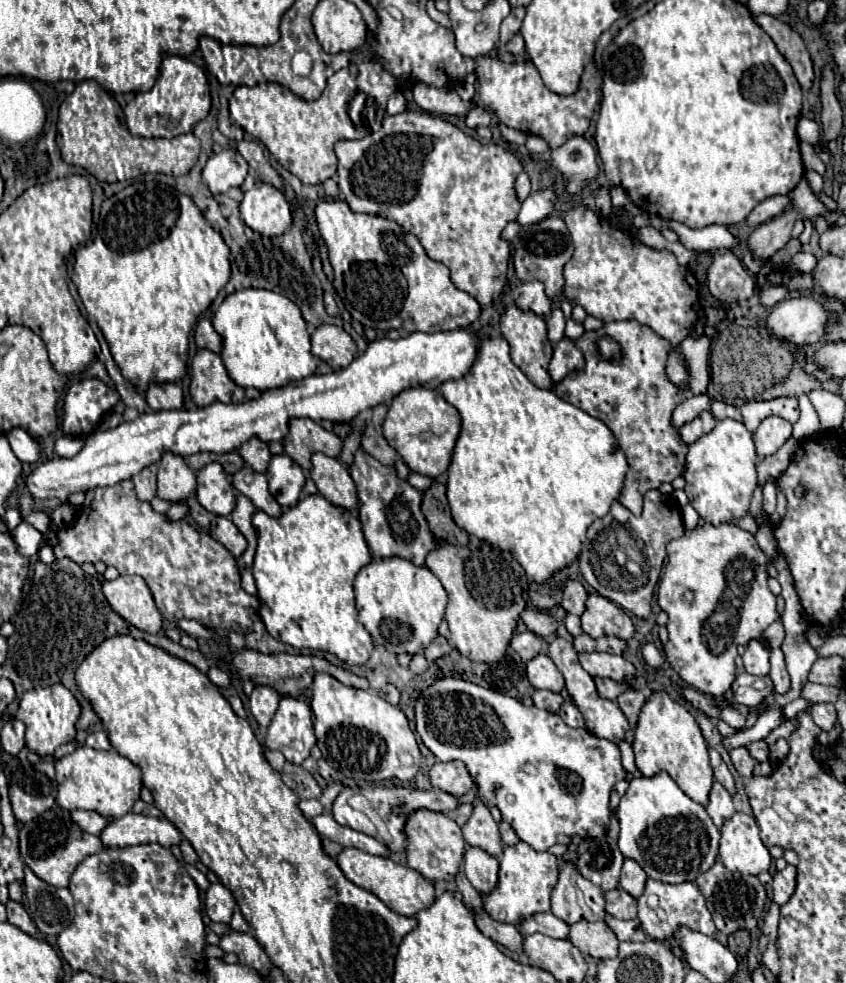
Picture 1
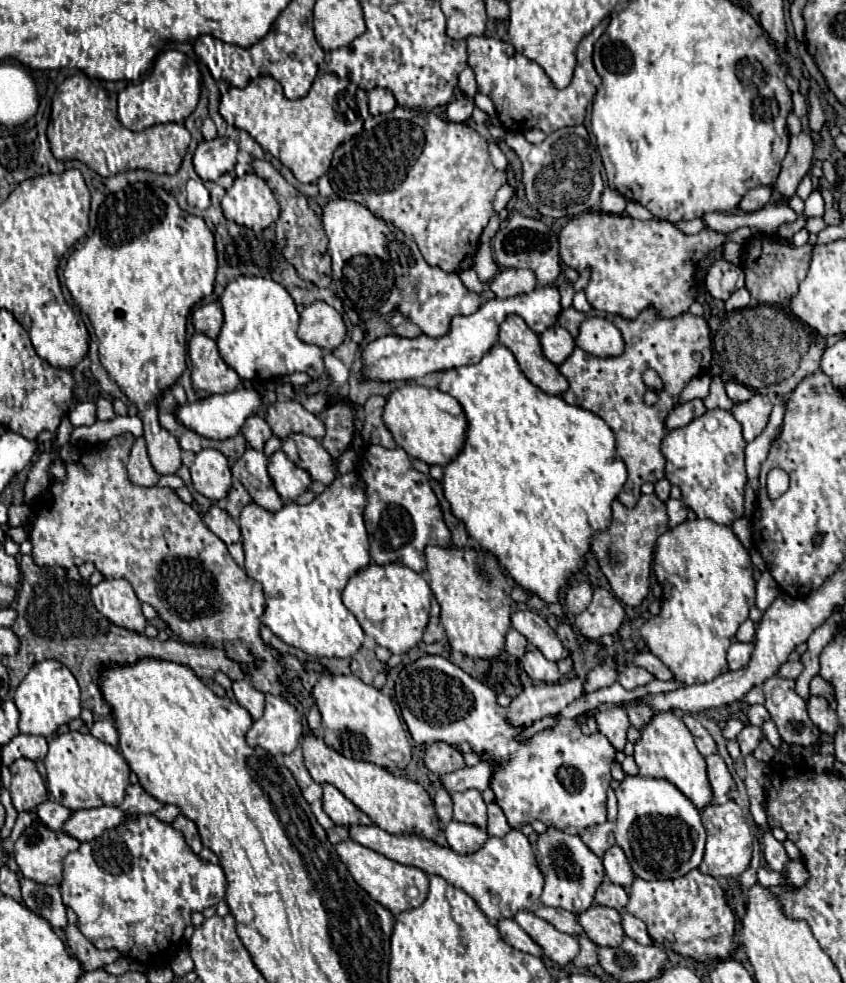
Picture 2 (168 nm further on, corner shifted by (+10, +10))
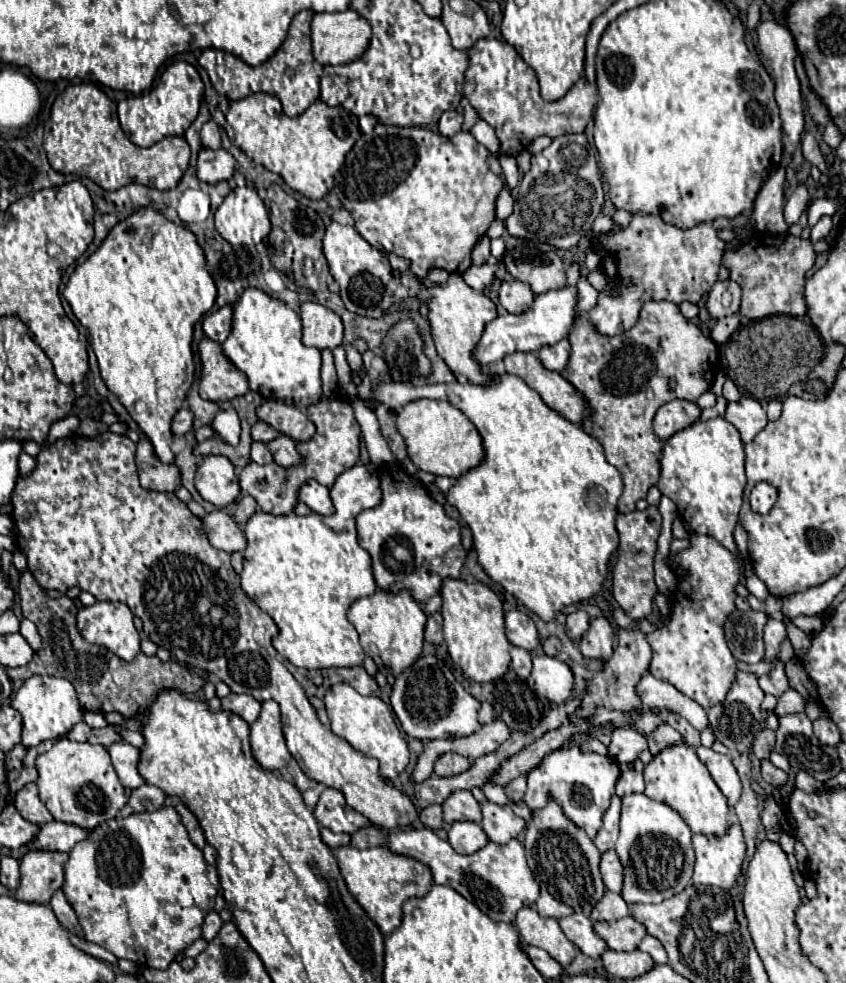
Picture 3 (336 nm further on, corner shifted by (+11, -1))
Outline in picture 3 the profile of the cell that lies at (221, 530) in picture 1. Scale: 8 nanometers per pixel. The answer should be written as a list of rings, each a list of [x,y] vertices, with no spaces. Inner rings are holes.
[[[213,510],[203,518],[203,522],[205,522],[205,532],[215,548],[225,550],[229,554],[245,552],[247,538],[229,514],[225,514],[223,510]]]

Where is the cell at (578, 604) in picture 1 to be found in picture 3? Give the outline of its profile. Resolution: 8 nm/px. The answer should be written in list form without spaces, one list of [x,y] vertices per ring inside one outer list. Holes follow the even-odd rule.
[[[575,610],[575,612],[571,612],[569,616],[567,616],[567,624],[565,624],[565,628],[567,628],[567,636],[571,638],[571,640],[575,640],[575,642],[579,642],[581,638],[583,638],[583,634],[589,630],[589,614],[585,612],[585,610]]]

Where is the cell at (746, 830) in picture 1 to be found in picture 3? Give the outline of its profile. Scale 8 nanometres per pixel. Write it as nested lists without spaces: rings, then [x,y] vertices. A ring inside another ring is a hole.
[[[731,824],[725,836],[693,836],[695,874],[693,884],[709,884],[729,890],[741,874],[745,840],[739,824]]]

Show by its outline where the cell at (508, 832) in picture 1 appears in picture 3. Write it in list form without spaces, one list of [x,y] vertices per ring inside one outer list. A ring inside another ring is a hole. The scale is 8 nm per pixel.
[[[485,802],[481,808],[483,808],[481,828],[485,830],[487,838],[495,844],[507,844],[511,838],[515,838],[525,828],[525,820],[515,816],[511,806],[499,806],[493,802]]]

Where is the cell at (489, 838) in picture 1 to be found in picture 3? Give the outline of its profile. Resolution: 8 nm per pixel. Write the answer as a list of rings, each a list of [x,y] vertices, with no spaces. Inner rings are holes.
[[[455,790],[443,804],[443,820],[447,824],[459,822],[459,820],[469,820],[469,822],[481,822],[481,806],[473,798],[469,790]]]

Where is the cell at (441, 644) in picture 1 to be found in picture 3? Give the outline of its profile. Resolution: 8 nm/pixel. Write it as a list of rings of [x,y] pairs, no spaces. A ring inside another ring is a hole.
[[[433,612],[427,616],[427,624],[425,624],[425,640],[431,644],[441,644],[443,642],[443,628],[441,628],[443,620],[439,612]]]

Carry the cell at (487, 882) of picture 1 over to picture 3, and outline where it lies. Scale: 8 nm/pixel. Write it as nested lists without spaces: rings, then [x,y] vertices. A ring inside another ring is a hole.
[[[453,822],[449,828],[449,842],[459,854],[473,854],[481,850],[489,838],[475,822]]]

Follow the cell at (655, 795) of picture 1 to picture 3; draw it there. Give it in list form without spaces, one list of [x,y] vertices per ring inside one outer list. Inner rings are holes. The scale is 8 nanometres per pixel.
[[[645,794],[623,796],[621,832],[617,838],[617,854],[623,864],[623,890],[621,896],[627,904],[653,902],[659,904],[691,882],[695,852],[691,844],[691,830],[685,820],[667,804],[655,802]]]

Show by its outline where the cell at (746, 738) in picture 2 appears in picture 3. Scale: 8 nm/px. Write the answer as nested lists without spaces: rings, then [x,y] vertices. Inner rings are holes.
[[[761,730],[761,734],[755,738],[753,742],[753,754],[757,760],[765,760],[769,758],[771,750],[775,748],[775,732],[773,730]]]

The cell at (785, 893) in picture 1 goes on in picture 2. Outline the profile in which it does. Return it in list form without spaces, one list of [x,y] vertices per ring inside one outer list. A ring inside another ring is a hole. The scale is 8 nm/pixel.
[[[788,861],[782,875],[784,875],[784,885],[792,885],[792,887],[802,887],[808,879],[808,873],[800,861]]]

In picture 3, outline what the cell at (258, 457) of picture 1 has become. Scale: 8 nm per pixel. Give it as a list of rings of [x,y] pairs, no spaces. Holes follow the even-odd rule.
[[[259,420],[259,422],[251,428],[251,436],[253,436],[253,440],[269,442],[269,440],[277,438],[277,436],[279,436],[279,432],[277,432],[277,430],[273,430],[273,426],[269,426],[269,424],[265,424],[265,422],[261,422],[261,420]]]

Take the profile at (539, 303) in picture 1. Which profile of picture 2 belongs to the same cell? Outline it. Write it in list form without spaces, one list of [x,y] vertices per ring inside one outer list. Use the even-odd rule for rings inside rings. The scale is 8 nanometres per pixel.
[[[504,269],[490,281],[490,289],[500,299],[532,293],[536,289],[536,277],[530,269]]]

